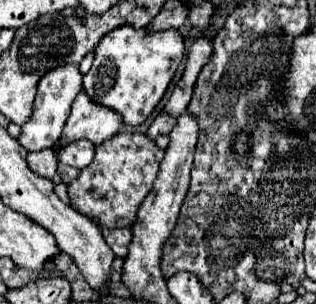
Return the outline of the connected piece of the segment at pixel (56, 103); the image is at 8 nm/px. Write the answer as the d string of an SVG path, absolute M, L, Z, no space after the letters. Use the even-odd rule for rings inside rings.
M78 65L58 67L58 69L50 71L50 75L44 75L38 83L38 95L36 95L36 101L34 101L34 111L30 115L30 121L26 121L22 125L18 143L26 151L50 149L56 143L58 135L62 133L62 127L64 127L64 123L70 115L70 105L80 91L82 91L82 75L78 71Z

